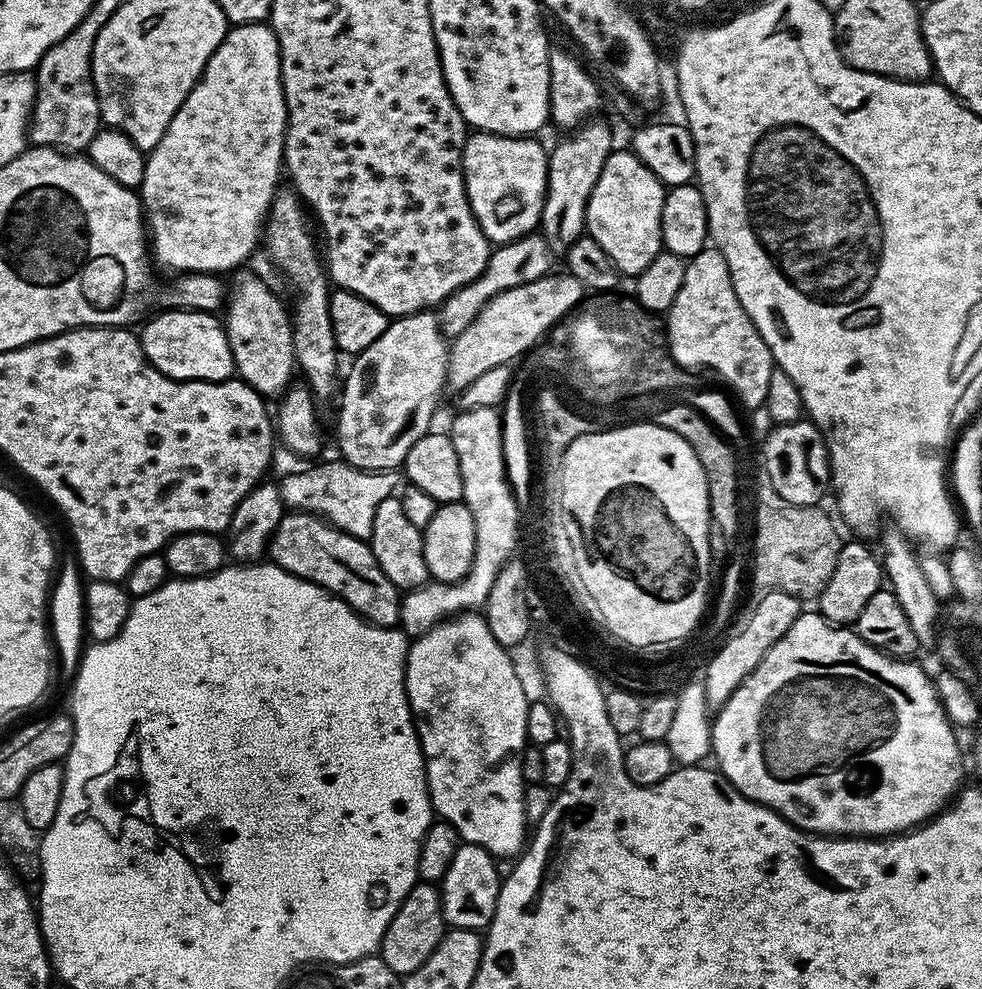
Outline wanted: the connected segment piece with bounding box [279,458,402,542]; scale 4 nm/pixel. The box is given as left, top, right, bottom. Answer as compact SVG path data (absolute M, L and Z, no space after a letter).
M334 458L332 462L324 462L320 466L300 470L286 475L279 481L280 493L287 509L293 511L312 512L324 517L328 523L341 529L344 533L369 541L373 534L374 515L378 510L380 501L392 496L399 489L399 482L402 482L401 473L397 469L388 472L368 472L360 468L352 467L339 458Z

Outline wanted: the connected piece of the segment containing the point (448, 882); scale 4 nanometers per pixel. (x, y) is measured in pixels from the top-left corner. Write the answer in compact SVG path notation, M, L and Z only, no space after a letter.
M461 843L460 849L454 854L454 862L450 862L450 870L446 870L444 879L439 881L440 905L444 911L444 923L452 928L487 929L494 918L494 910L498 902L502 872L496 869L497 861L482 846Z

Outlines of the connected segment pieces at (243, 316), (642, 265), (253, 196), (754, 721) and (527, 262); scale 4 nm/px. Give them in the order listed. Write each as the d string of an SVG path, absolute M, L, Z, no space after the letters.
M240 270L232 278L232 289L229 287L226 292L228 317L223 317L222 323L228 334L235 375L261 396L279 397L293 383L292 372L294 376L296 368L289 309L284 309L280 296L255 273Z
M613 150L602 166L602 174L598 174L598 182L594 182L584 227L625 277L639 276L662 251L660 227L665 191L660 179L630 150Z
M264 22L229 27L186 102L182 102L170 126L166 126L162 142L147 153L144 162L144 181L138 195L144 206L150 256L157 265L160 263L169 268L172 274L225 274L239 269L257 251L268 208L278 191L276 183L280 176L282 180L287 125L288 111L280 77L280 47L274 30Z
M805 611L796 619L794 626L790 626L790 630L786 630L786 634L782 634L774 646L770 646L762 662L758 662L756 669L715 713L712 720L711 755L714 760L716 756L720 763L720 775L725 776L746 798L764 808L771 808L773 812L779 812L785 820L803 832L822 836L887 838L928 823L932 817L949 807L950 801L961 791L960 744L956 741L957 729L948 719L943 702L936 692L933 677L928 677L916 662L912 658L887 656L857 636L851 627L829 624L819 611Z
M540 234L523 236L521 240L499 245L489 255L486 270L482 275L474 283L462 286L454 294L450 294L450 298L444 300L438 312L440 329L444 337L449 341L456 340L458 334L462 334L462 330L466 330L466 326L474 322L474 318L477 318L479 312L491 299L502 294L503 291L542 278L553 267L551 266L552 260L554 260L554 254L549 250L543 235Z

